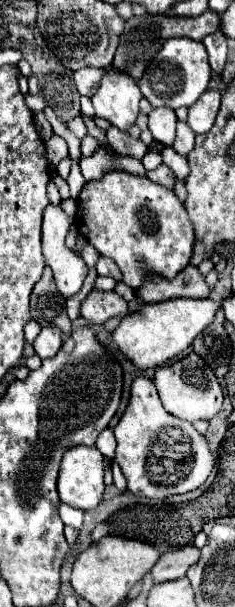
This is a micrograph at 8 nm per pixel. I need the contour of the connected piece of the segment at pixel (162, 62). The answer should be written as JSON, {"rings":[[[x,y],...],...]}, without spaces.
{"rings":[[[174,37],[162,45],[160,55],[156,55],[154,61],[148,65],[140,81],[140,91],[150,101],[152,107],[170,107],[170,109],[190,107],[208,89],[210,77],[212,69],[208,65],[204,45],[186,37]]]}

